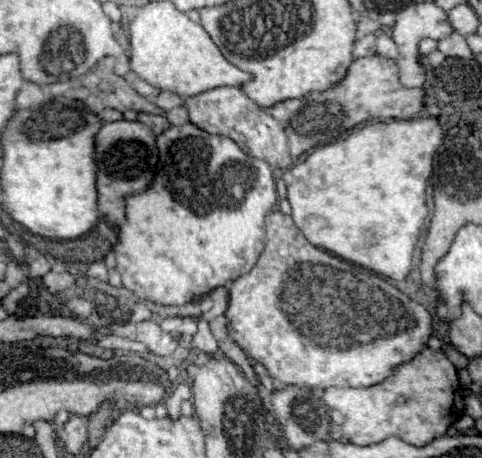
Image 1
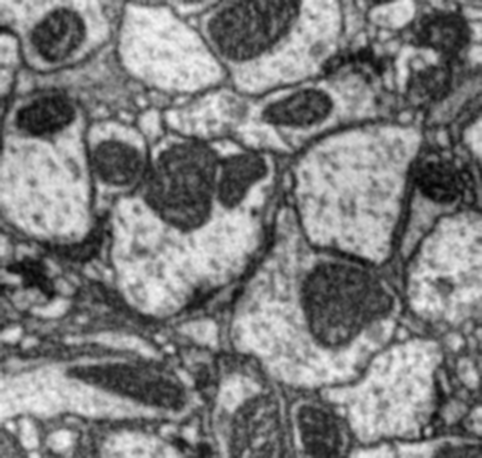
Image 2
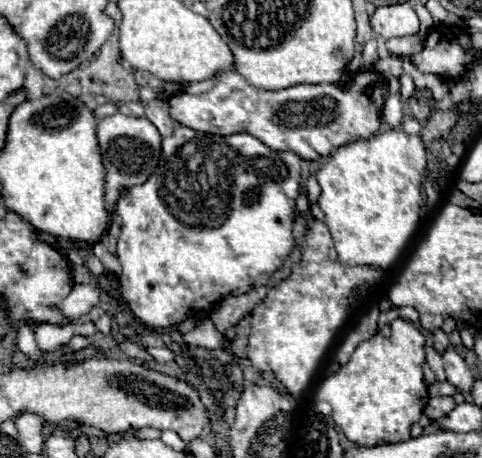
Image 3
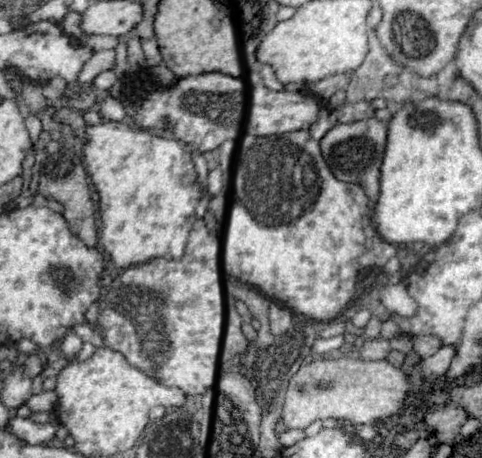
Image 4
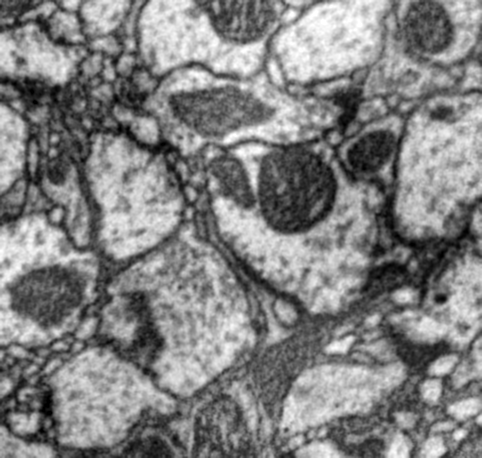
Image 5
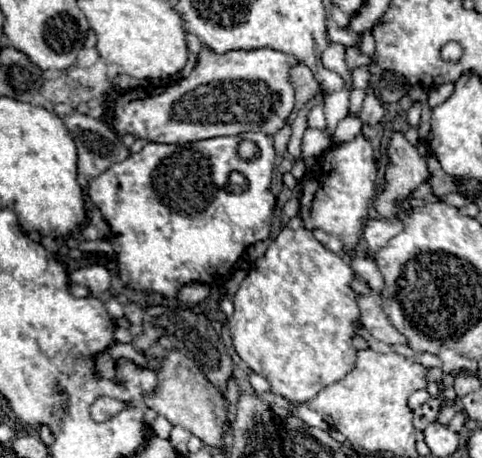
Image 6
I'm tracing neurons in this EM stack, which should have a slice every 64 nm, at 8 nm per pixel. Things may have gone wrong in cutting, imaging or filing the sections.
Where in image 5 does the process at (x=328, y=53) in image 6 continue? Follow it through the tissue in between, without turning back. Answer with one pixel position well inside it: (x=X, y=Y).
(x=127, y=63)

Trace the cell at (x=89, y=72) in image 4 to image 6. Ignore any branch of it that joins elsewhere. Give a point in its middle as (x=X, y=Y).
(x=352, y=57)

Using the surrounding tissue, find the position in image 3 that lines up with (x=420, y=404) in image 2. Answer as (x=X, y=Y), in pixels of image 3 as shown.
(x=409, y=400)

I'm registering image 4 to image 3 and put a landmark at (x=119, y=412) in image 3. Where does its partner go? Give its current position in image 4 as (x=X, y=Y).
(x=358, y=406)

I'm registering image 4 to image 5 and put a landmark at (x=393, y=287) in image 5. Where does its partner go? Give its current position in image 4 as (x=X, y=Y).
(x=376, y=285)

